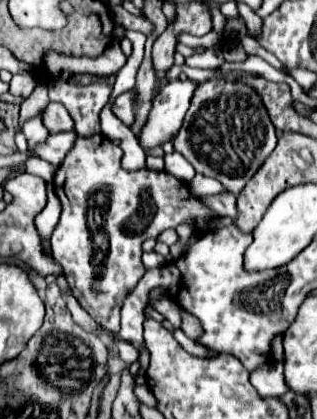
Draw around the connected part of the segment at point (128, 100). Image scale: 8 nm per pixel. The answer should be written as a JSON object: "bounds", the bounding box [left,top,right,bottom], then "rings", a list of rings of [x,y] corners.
{"bounds":[112,90,136,126],"rings":[[[128,90],[124,94],[120,94],[112,106],[112,112],[126,124],[126,126],[132,126],[134,124],[134,116],[136,116],[136,104],[134,104],[134,96],[136,90]]]}

